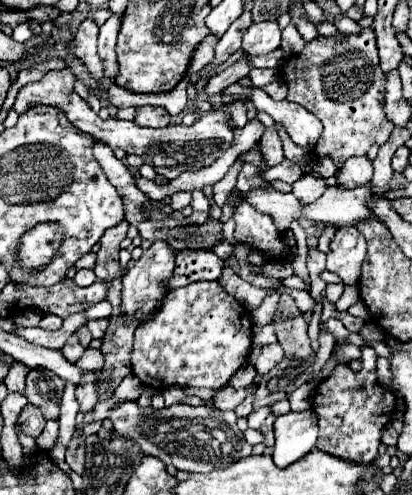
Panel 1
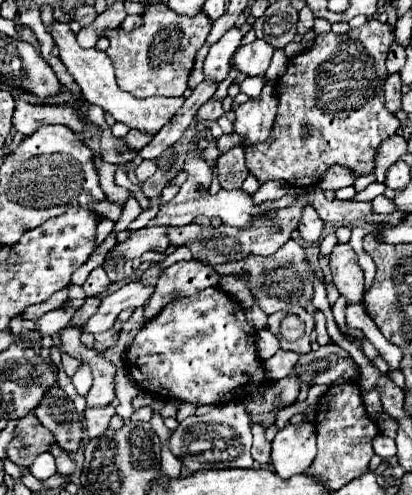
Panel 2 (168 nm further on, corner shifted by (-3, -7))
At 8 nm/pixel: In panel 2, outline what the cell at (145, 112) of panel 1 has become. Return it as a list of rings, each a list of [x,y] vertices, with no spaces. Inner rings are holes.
[[[131,129],[131,131],[125,135],[125,139],[123,139],[123,141],[125,141],[125,145],[127,145],[129,149],[139,151],[139,149],[141,149],[141,147],[145,147],[151,139],[149,139],[147,135],[141,135],[139,131],[133,131],[133,129]]]

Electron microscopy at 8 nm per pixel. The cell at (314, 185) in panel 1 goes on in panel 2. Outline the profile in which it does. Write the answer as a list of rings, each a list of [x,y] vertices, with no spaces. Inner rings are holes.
[[[305,207],[301,223],[299,223],[299,235],[301,235],[301,239],[307,241],[307,243],[317,243],[319,237],[321,237],[323,225],[325,223],[321,221],[321,217],[311,207]]]

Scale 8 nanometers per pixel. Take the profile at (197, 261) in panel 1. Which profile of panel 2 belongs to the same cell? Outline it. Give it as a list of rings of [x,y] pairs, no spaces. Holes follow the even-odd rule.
[[[179,261],[161,273],[157,291],[145,305],[145,317],[153,319],[173,299],[173,295],[189,297],[201,289],[215,287],[217,283],[219,275],[213,275],[211,267],[201,265],[199,261]]]

